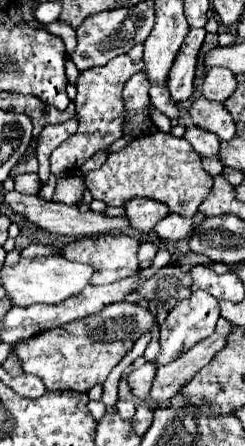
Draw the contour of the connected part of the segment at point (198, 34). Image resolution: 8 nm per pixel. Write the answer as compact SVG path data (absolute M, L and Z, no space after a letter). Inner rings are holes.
M190 29L190 33L186 35L186 39L174 59L172 71L168 73L168 91L170 91L170 99L174 103L182 103L192 97L196 57L198 57L204 37L206 37L204 29Z

